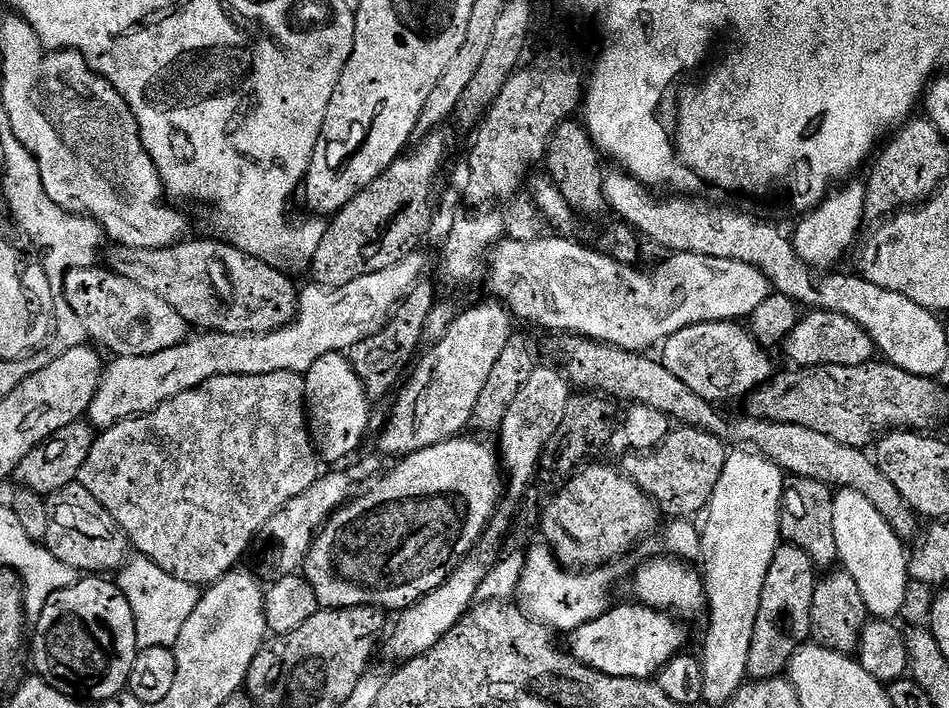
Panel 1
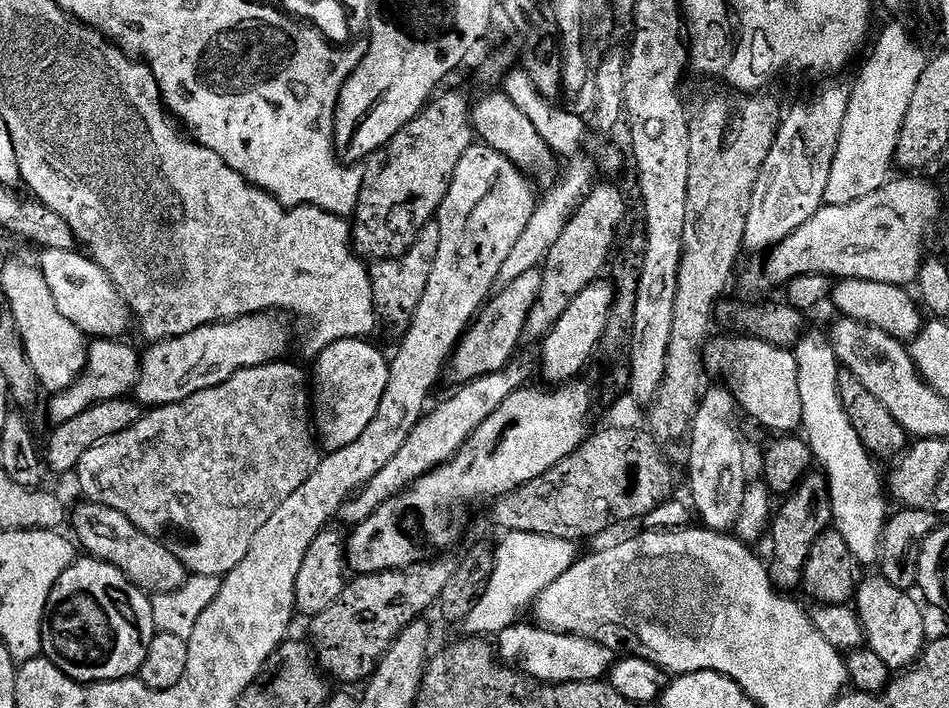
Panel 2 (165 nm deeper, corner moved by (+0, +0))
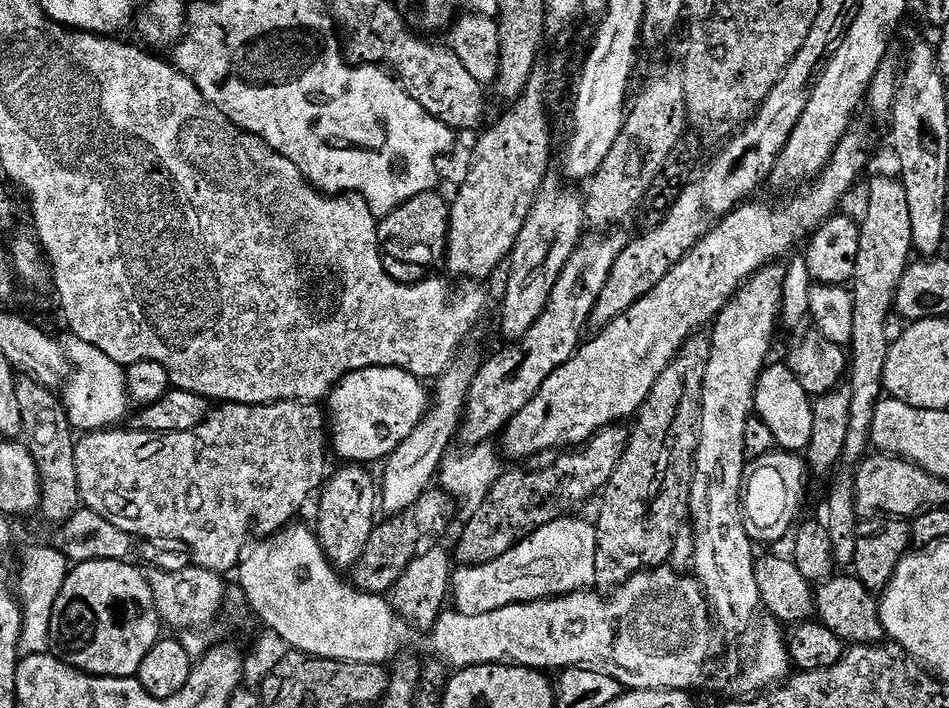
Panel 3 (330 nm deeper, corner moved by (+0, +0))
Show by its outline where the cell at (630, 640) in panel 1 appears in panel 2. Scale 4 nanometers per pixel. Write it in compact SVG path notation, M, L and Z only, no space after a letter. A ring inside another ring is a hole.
M517 622L499 632L498 656L503 663L519 670L523 675L539 682L545 686L557 684L583 684L585 682L600 682L600 679L609 675L614 664L614 657L608 648L595 644L595 639L586 636L567 636L564 632L554 632L550 628L535 626L531 628L528 624Z

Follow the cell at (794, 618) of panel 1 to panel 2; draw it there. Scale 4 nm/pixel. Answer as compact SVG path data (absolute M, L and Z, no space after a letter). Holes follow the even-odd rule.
M812 470L801 481L799 485L787 496L783 497L784 504L775 509L774 515L770 521L770 540L772 536L772 560L768 564L768 572L772 575L772 585L778 590L788 590L784 588L800 588L804 582L804 571L806 570L806 562L810 558L810 550L814 546L814 542L818 542L818 538L823 532L829 531L832 524L832 499L830 498L830 490L828 489L828 477L819 471Z

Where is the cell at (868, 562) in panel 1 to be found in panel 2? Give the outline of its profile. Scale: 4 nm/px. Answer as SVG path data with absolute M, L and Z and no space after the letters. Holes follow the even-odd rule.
M805 331L796 341L794 351L798 362L798 394L802 394L802 436L812 451L815 463L821 464L819 467L823 475L828 477L832 524L835 531L846 538L846 546L857 565L875 565L880 559L884 526L890 519L889 501L882 476L876 473L877 461L865 448L862 438L858 438L858 430L854 430L842 406L838 390L842 365L836 359L831 341L818 332Z

